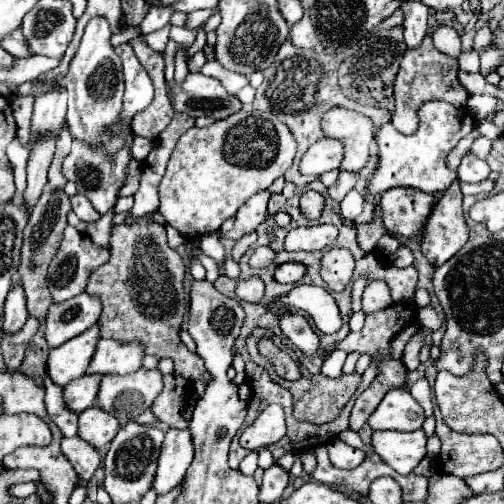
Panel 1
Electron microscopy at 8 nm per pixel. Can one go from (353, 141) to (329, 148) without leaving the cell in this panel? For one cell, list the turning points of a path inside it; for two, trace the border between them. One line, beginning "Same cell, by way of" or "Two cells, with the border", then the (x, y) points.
Two cells, with the border (321, 136), (335, 138), (343, 144), (343, 162), (341, 165), (341, 169)

